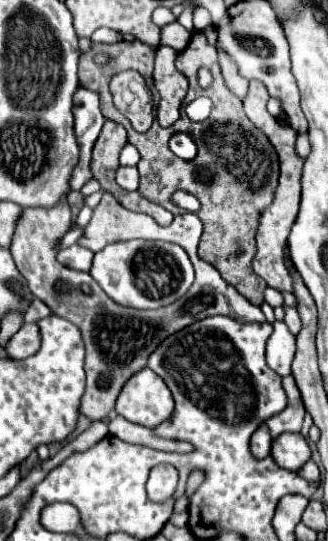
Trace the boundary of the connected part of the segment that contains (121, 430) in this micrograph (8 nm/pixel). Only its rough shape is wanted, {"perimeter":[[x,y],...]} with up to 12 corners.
{"perimeter":[[123,417],[109,421],[109,433],[163,451],[191,451],[191,445],[167,441],[151,429]]}

